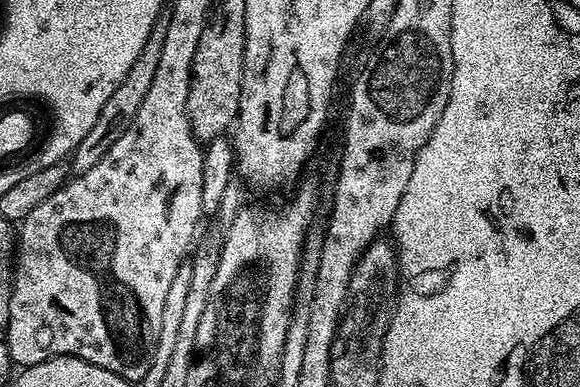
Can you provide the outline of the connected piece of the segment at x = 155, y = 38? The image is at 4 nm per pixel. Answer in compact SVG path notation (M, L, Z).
M157 18L151 29L151 37L147 37L147 45L143 45L143 53L139 53L135 65L131 65L131 69L127 69L127 77L123 77L123 81L116 87L115 93L111 93L111 97L107 97L103 109L99 109L99 118L96 119L95 125L91 125L91 133L87 133L87 137L83 137L83 141L79 141L79 145L73 150L71 162L73 162L72 170L74 172L80 173L91 169L91 165L95 165L95 161L99 161L103 157L103 153L107 153L107 149L111 149L111 145L115 145L115 141L119 141L119 137L123 137L127 125L131 125L131 121L135 121L135 113L139 113L139 105L143 105L143 97L147 97L147 89L151 89L155 69L159 69L159 53L163 53L163 41L167 37L168 24L168 18Z

